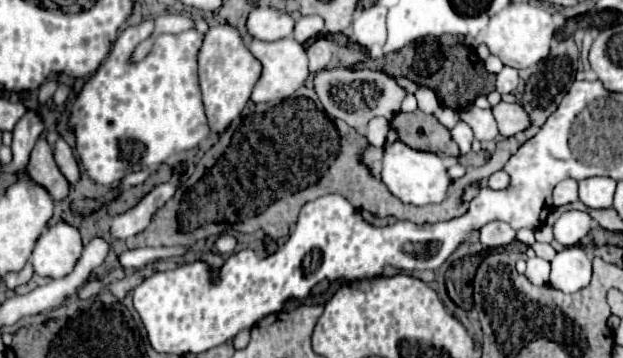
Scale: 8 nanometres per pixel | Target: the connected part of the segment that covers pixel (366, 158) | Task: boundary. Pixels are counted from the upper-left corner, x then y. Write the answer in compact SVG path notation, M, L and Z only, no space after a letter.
M370 144L370 150L366 150L366 154L362 154L362 162L366 162L370 166L370 172L374 176L378 176L378 168L380 168L380 160L382 160L382 148L376 148Z

